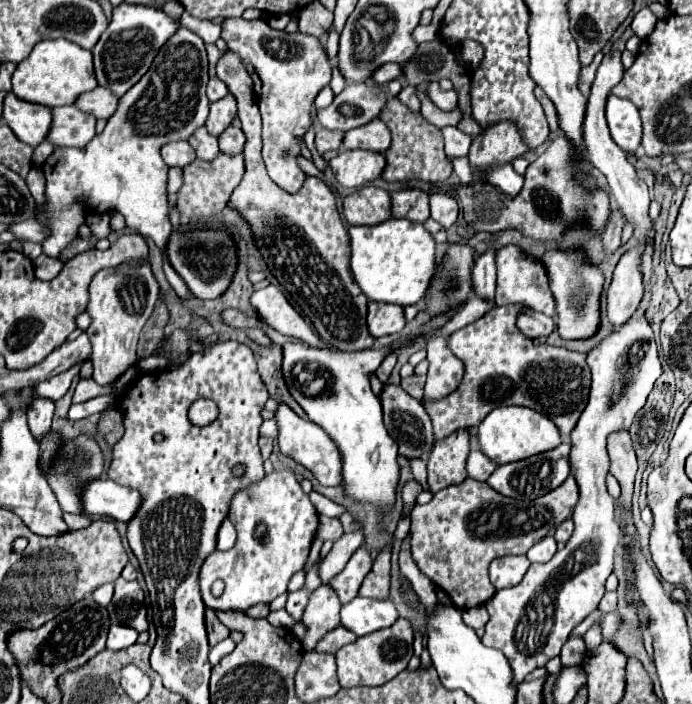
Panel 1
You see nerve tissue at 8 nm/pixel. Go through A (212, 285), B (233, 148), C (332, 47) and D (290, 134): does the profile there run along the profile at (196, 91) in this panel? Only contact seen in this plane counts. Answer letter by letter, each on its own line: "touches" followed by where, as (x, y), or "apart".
A: touches (173, 267)
B: apart
C: apart
D: apart

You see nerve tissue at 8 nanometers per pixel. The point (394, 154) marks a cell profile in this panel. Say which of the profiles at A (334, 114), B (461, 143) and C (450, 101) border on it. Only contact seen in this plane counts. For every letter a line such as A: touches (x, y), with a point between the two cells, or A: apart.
A: touches (384, 107)
B: touches (444, 146)
C: apart

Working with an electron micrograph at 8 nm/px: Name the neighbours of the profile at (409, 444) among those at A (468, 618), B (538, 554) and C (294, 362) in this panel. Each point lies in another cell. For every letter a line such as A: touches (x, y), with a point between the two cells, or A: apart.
A: apart
B: apart
C: touches (385, 426)

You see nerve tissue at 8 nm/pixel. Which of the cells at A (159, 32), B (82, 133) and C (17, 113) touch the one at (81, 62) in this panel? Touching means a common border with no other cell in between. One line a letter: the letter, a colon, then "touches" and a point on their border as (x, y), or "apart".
A: touches (94, 68)
B: touches (63, 106)
C: touches (30, 101)

